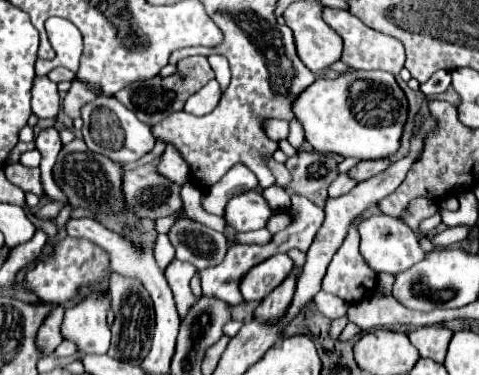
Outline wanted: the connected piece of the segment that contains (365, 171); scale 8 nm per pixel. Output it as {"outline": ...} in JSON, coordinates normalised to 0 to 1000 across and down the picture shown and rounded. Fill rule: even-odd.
{"outline":[[[800,424],[800,429],[749,429],[749,435],[729,456],[729,467],[733,467],[737,477],[745,477],[745,483],[762,483],[762,477],[770,477],[770,472],[779,472],[779,467],[804,456],[812,440],[816,440],[812,424]]]}

